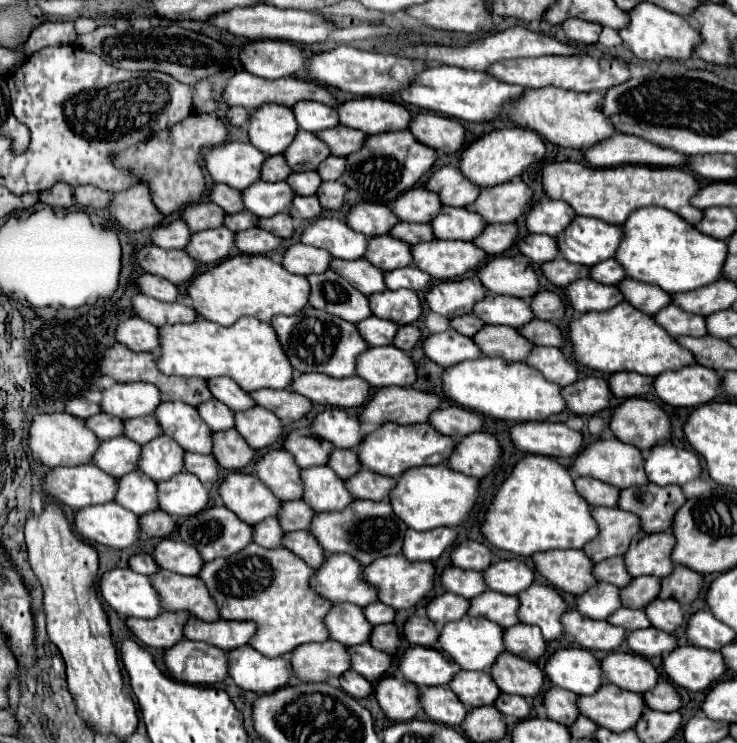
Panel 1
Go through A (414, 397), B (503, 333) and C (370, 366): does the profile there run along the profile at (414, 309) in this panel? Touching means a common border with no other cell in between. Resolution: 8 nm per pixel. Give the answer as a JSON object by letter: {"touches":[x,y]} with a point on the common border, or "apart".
{"A":"apart","B":"apart","C":"apart"}

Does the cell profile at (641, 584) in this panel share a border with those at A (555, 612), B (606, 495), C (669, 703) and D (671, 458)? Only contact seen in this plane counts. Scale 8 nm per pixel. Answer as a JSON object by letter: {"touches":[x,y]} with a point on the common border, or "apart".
{"A":"apart","B":"apart","C":"apart","D":"apart"}

